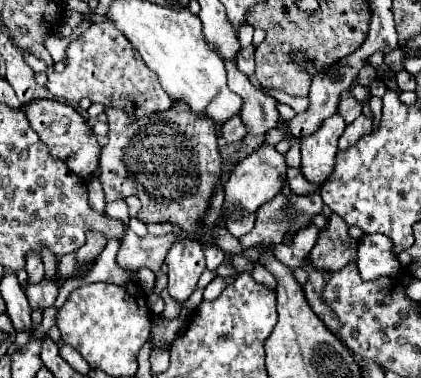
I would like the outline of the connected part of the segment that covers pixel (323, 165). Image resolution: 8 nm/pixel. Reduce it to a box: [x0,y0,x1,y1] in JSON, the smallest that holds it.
[300,113,344,185]

